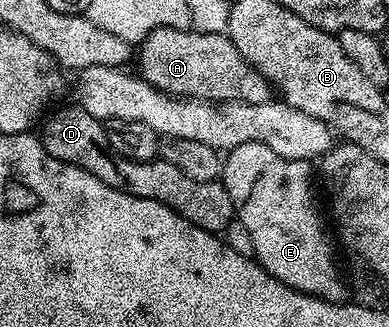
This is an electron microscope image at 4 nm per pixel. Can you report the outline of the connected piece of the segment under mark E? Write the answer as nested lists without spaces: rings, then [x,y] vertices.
[[[248,142],[247,144],[239,144],[239,148],[228,151],[223,158],[223,181],[227,192],[233,201],[233,213],[236,221],[243,224],[243,228],[247,228],[247,232],[251,236],[251,244],[253,245],[253,258],[260,262],[271,276],[275,276],[275,280],[279,280],[283,284],[287,284],[292,290],[298,290],[301,294],[310,294],[313,298],[322,298],[324,302],[344,303],[347,298],[347,282],[337,275],[337,262],[333,259],[333,246],[329,243],[329,234],[325,231],[325,222],[321,219],[321,210],[313,203],[313,178],[315,182],[315,170],[309,162],[303,160],[287,160],[283,156],[279,156],[275,152],[271,152],[271,148],[267,148],[267,144],[262,142]]]

